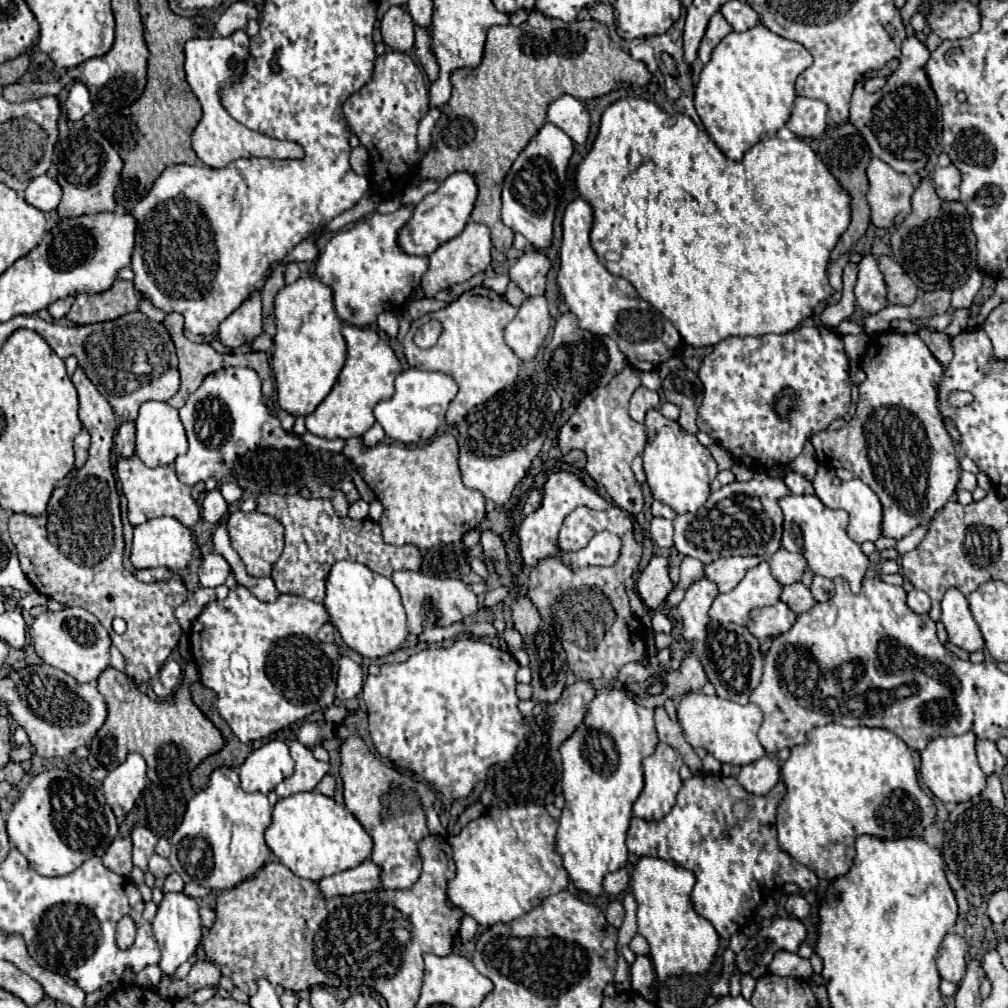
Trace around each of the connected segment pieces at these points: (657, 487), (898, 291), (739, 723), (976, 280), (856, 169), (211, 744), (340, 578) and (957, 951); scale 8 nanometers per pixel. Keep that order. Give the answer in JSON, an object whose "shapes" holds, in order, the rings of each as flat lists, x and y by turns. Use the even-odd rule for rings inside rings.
{"shapes":[[[658,409,646,413,646,433,648,443,642,453,644,471,652,497,674,509,676,513,696,513,710,497,710,483,718,475,718,463,710,451,700,445,696,435,686,433,678,421,666,419]],[[880,257,880,271,888,285,888,303,890,305,912,305,918,295,918,287,902,271,902,267,890,257]],[[688,693,682,697,678,707,678,721,686,733,686,741,692,747,704,747,712,753,720,763,730,765,748,765,766,755,764,747,758,741,758,729,762,725,762,711,754,703,738,705,726,699,718,699,718,695,702,695,702,693]],[[974,269,970,279,962,287,958,287,958,291,952,293,952,307,950,307,950,311,958,309,958,307,970,307,974,297,976,297,976,293,982,287,982,279,984,279,984,273,980,269]],[[830,135,830,137,824,137,820,141,820,151,818,151,820,159,826,163,826,167,830,169,830,173,842,183,842,187,846,191,850,191,852,195,852,223,850,227,844,231,844,235,838,239,834,251,832,251,832,261,838,259,842,253,848,253,854,243,866,233,868,225,870,225,870,207,866,203,866,193,868,193,868,177,866,177,866,167,870,163,870,149,866,145,866,141,860,137,860,135,844,135,844,137,838,137,838,135]],[[108,667,98,677,98,691,108,705,108,719,98,731,100,751,98,761,112,771,128,753,140,753,148,763,148,779,156,785,194,789,190,783,192,771,210,755,224,747,224,737,218,727,190,699,190,685,184,678,172,701,152,701,140,693,136,685,120,671]],[[338,561,326,579,324,607,344,643,362,657,386,657,400,649,408,637,406,611,392,579,370,571,366,565]],[[948,933,944,937,938,951,938,959,936,959,938,973,942,979,950,983,960,983,960,979,966,973,966,961,964,961,966,951,968,951,968,945,962,935]]]}

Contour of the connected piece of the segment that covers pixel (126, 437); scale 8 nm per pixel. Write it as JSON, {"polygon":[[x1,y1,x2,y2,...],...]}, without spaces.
{"polygon":[[124,421,114,437,114,445,116,445,116,453,124,455,124,457,132,457,134,455,134,441,136,441,136,427,132,421]]}

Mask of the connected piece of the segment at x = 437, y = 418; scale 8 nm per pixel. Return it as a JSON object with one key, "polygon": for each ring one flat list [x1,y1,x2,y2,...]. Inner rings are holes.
{"polygon":[[406,369,396,379,396,393,388,401,380,401,374,407,374,417,382,425,384,433,398,443,428,441,436,435,440,425,446,423,446,411,450,401,458,393,458,383,446,373,432,373,420,369]]}

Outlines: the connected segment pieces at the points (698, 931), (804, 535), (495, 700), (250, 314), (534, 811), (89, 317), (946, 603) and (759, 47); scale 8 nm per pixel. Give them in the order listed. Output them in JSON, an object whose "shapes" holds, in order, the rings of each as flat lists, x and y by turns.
{"shapes":[[[642,857,632,873,632,893,638,901,638,933,648,941,650,945,650,959,654,963,656,975,660,979,670,977,670,975,706,975,716,959,718,947,720,947,720,937,714,931,712,923,702,919,700,915,694,913,690,907,690,891,694,887,694,873,686,871,670,861,662,859,650,859]],[[788,495,780,499,780,507,784,511,784,537,782,547,794,553,802,553,808,561,808,567,828,579,844,577,850,583,854,593,860,593,862,579,868,571,868,557,862,553,860,545,854,543,848,533,848,513,842,509,828,509,816,495]],[[456,641,452,647,440,647,440,649,424,649,420,653,414,653,412,657,408,657,408,661,404,663,394,663,394,665,382,665,380,667,380,675,368,675,364,681,364,703,368,707,368,729,370,729,370,737,372,743,378,751,378,755,386,755,396,767,406,767,414,773,418,773,420,777,424,777,438,793,442,793,444,799,466,799,470,795,470,791,476,787,478,781,486,779,486,773,492,765,510,761,518,743,524,739,526,735,526,717,520,713,518,709,518,695,516,695,516,673,518,673,520,665,516,663,516,659,512,657,510,651,502,651,498,647,492,647,488,643,482,641]],[[254,295,254,299,248,299,222,321,222,327,218,331,220,341,226,347,240,347,240,345,252,345,260,335,264,333,264,321,262,321,262,305,260,295]],[[522,805,512,809,486,809,478,819,470,821,460,835,448,837,454,851,456,877,450,881,448,899,464,915,470,915,482,929,496,923,512,923,524,913,540,905,548,895,556,895,568,887,568,873,560,855,554,851,554,835,558,821,542,805]],[[118,279,110,291,98,295,78,295,68,319,76,325,100,323,138,309,138,299,132,281]],[[950,587,942,599,942,623,948,631,950,643,966,649,968,653,984,649,984,637,970,613,966,597]],[[764,25,744,33,732,31,718,43,696,83,694,105,704,129,728,159,740,161,764,135,774,135,788,123,796,99,796,79,810,63,812,55,800,43,784,39]]]}

